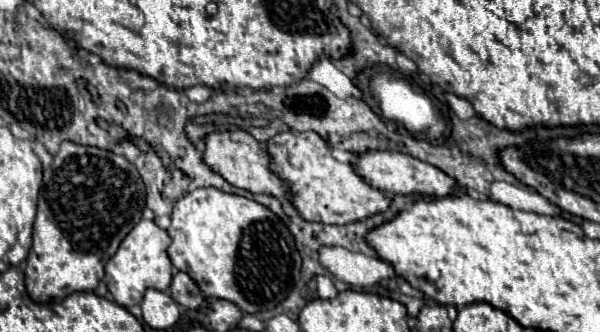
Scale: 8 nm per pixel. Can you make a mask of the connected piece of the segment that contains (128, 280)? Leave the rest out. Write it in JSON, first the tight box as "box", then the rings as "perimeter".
{"box":[105,220,173,306],"perimeter":[[[141,220],[121,242],[115,256],[105,264],[105,282],[109,292],[113,294],[119,306],[135,306],[141,304],[143,294],[147,288],[167,290],[173,276],[173,264],[167,256],[167,248],[171,244],[169,234],[159,228],[153,220]]]}

